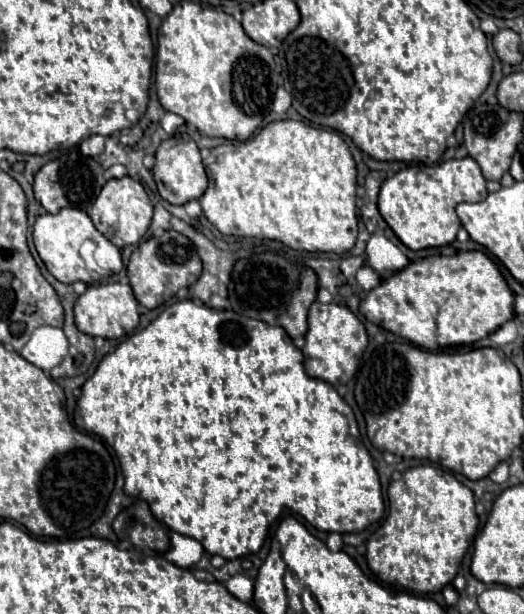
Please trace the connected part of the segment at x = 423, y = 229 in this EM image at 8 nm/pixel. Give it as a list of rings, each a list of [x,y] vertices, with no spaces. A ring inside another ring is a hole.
[[[466,156],[462,160],[446,160],[434,166],[414,164],[392,178],[388,178],[378,196],[378,210],[386,224],[394,230],[404,246],[410,250],[438,248],[450,244],[460,230],[460,220],[456,216],[456,204],[460,202],[480,202],[488,196],[486,180],[474,158]]]

